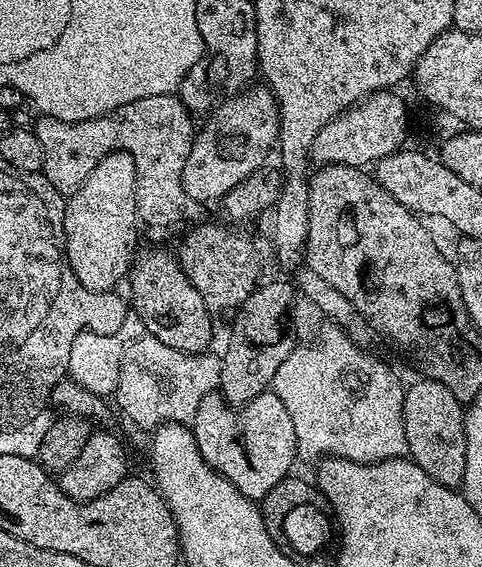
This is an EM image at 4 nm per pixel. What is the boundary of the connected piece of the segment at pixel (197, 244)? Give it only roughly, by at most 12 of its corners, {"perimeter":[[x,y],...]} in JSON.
{"perimeter":[[201,223],[178,263],[212,313],[235,310],[260,279],[245,237]]}

